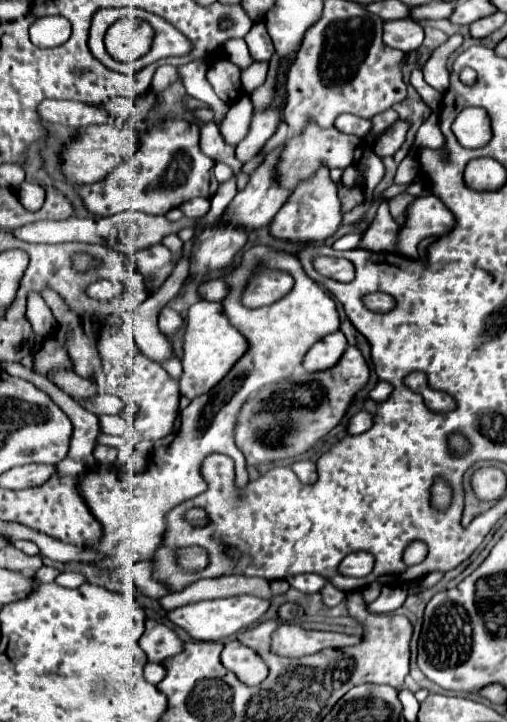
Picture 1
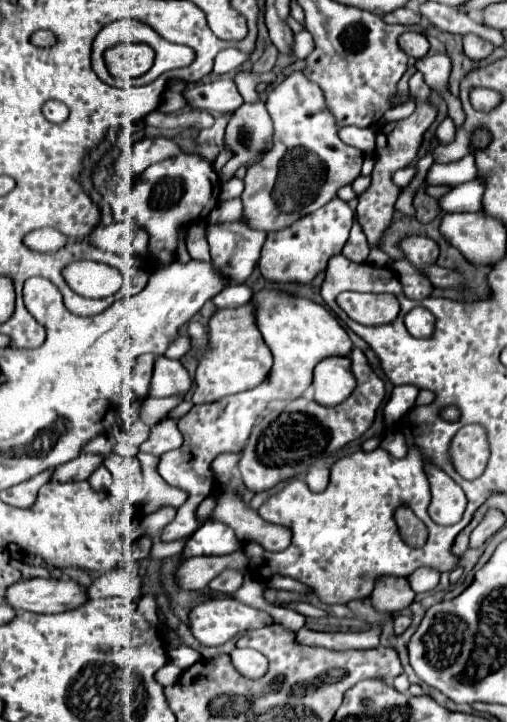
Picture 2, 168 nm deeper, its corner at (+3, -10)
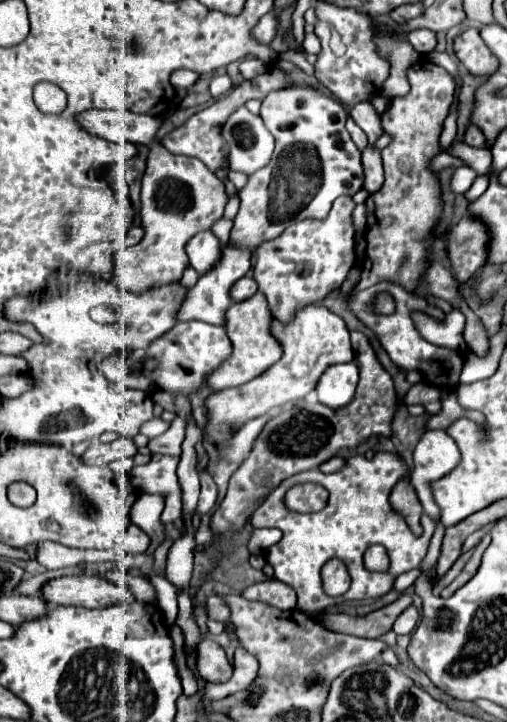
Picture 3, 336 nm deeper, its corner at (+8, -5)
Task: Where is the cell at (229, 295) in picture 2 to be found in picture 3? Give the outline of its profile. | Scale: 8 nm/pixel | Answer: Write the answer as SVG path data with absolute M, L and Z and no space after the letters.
M242 277L240 281L236 281L236 285L232 287L232 299L234 301L244 301L248 297L252 297L258 291L258 283L252 277Z

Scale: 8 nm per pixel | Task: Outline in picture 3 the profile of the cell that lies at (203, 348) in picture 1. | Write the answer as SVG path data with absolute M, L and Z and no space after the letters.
M256 293L246 301L234 303L228 309L226 315L226 331L228 337L234 345L234 353L228 361L224 361L224 365L220 365L220 369L216 369L210 379L208 385L216 391L220 389L228 389L228 387L238 387L244 385L248 381L252 381L254 377L262 375L268 367L272 367L280 357L282 357L282 347L278 343L278 339L270 333L270 323L272 323L272 313L268 309L268 301L264 293Z

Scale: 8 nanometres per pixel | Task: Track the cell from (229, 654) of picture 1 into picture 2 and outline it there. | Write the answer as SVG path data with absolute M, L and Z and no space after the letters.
M235 648L231 652L231 664L241 676L249 680L257 680L267 672L267 658L251 648L243 648L243 650Z

